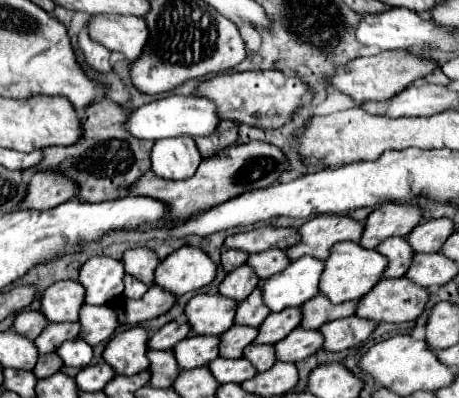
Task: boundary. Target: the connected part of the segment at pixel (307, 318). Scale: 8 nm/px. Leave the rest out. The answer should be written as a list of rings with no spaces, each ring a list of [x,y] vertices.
[[[315,295],[311,301],[305,301],[301,305],[301,311],[303,311],[301,327],[303,329],[319,329],[321,325],[325,325],[329,321],[349,317],[355,313],[355,305],[357,305],[357,301],[345,301],[341,305],[333,305],[327,301],[327,297]]]

